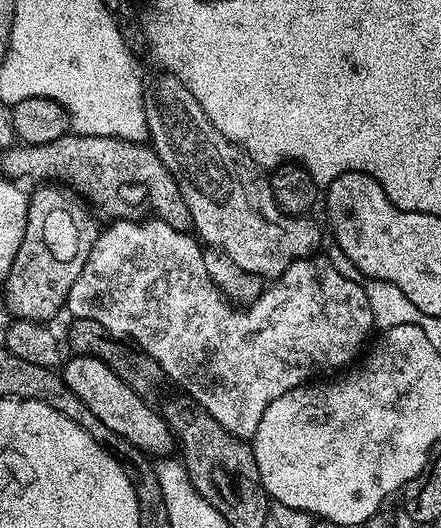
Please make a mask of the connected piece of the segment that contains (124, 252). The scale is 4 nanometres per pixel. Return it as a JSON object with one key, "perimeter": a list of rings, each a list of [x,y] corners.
{"perimeter":[[[129,218],[109,223],[101,231],[95,246],[90,250],[90,258],[86,258],[86,266],[82,266],[82,274],[78,274],[78,282],[74,282],[74,286],[70,286],[66,312],[69,312],[69,317],[78,320],[94,318],[94,322],[102,322],[102,326],[106,326],[106,330],[110,330],[115,336],[127,338],[131,343],[143,348],[158,362],[165,377],[169,381],[172,379],[174,383],[181,384],[189,392],[187,395],[205,412],[211,414],[230,435],[251,438],[256,435],[258,422],[262,422],[262,414],[266,410],[266,406],[270,406],[270,402],[274,402],[274,398],[282,398],[282,394],[311,381],[315,377],[312,376],[315,372],[324,372],[327,368],[341,367],[340,369],[343,369],[345,366],[351,365],[361,355],[362,349],[369,343],[374,332],[364,286],[359,279],[353,278],[349,273],[338,271],[336,265],[328,261],[327,255],[315,254],[288,265],[288,271],[283,275],[282,282],[276,284],[278,285],[277,288],[265,287],[264,291],[251,304],[233,306],[228,297],[221,292],[220,287],[212,281],[210,274],[206,274],[204,254],[197,237],[192,234],[187,236],[188,234],[187,231],[170,226],[165,220],[155,218]]]}

